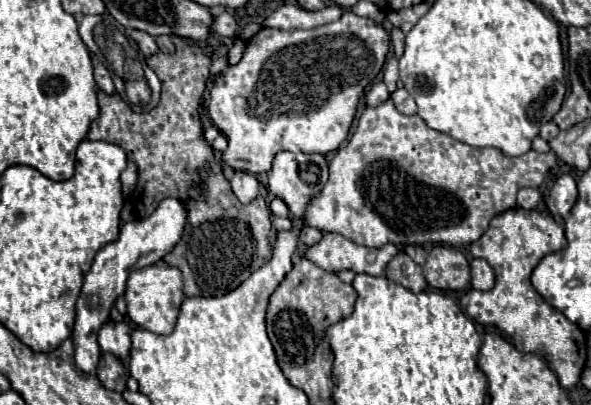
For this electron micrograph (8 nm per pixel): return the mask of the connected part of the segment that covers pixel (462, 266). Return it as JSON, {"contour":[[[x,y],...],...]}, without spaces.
{"contour":[[[434,246],[422,270],[428,284],[436,290],[464,290],[470,284],[466,256],[448,246]]]}

